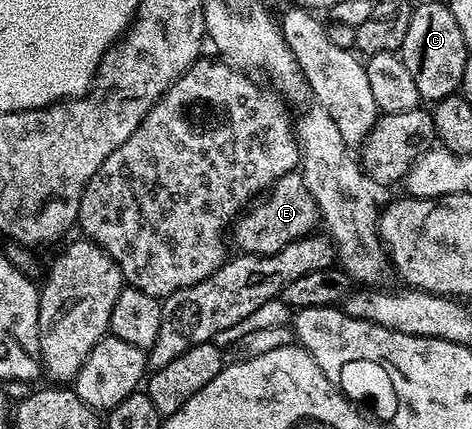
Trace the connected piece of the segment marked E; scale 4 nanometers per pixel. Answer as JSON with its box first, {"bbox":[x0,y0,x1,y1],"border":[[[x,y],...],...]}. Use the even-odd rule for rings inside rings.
{"bbox":[230,172,320,254],"border":[[[293,172],[282,176],[263,197],[251,203],[235,219],[230,238],[234,246],[236,241],[237,251],[246,254],[273,254],[286,248],[286,244],[311,235],[315,231],[312,229],[318,226],[319,216],[320,210],[316,207],[314,196],[310,194],[310,188],[306,188],[304,175]]]}

